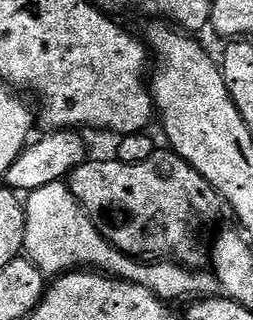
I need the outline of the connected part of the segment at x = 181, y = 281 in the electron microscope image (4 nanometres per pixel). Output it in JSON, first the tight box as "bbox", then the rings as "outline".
{"bbox":[24,184,222,303],"outline":[[[66,184],[46,186],[39,192],[27,195],[24,250],[45,276],[59,276],[77,268],[91,268],[113,278],[123,278],[125,282],[144,286],[166,303],[171,303],[172,298],[199,300],[219,298],[222,294],[220,282],[212,272],[189,269],[175,260],[141,262],[139,258],[132,258],[114,248],[94,225],[92,217],[80,207],[78,200],[72,195],[72,189]]]}

